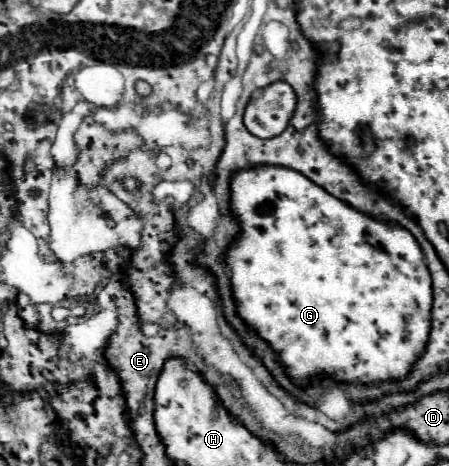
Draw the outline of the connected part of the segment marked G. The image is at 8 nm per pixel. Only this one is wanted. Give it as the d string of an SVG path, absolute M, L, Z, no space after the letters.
M258 166L258 170L246 170L246 174L238 174L238 178L234 178L230 190L232 190L232 210L242 222L242 234L238 236L238 242L234 242L228 250L228 266L232 268L232 288L238 312L246 320L246 324L250 324L280 354L280 362L286 366L288 376L300 386L316 382L316 378L322 374L328 374L338 382L362 382L362 384L404 378L410 372L414 358L422 354L422 342L426 342L426 334L430 334L430 306L432 306L430 272L424 264L424 254L416 238L404 226L366 216L364 212L352 208L350 204L334 198L318 184L310 182L306 176L294 170L286 170L282 166Z

